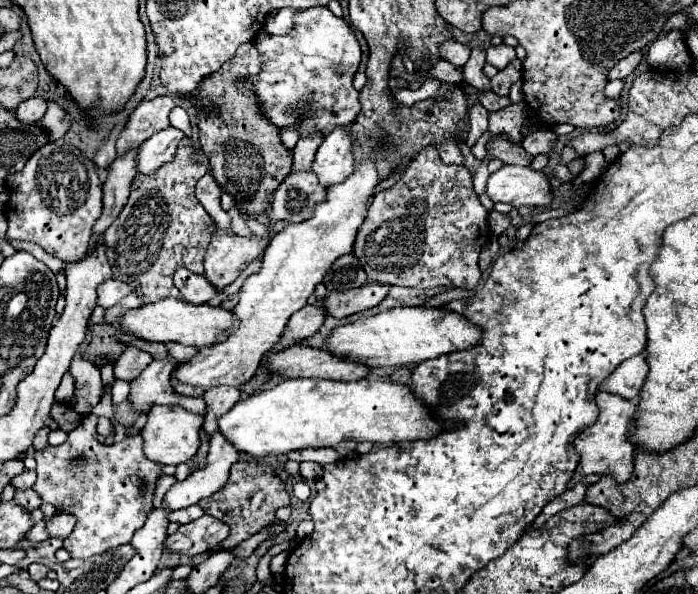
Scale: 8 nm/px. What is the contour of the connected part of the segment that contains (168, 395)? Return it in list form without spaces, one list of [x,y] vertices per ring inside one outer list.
[[[168,343],[168,357],[166,359],[158,359],[158,361],[152,361],[132,383],[130,383],[130,395],[128,395],[128,401],[132,403],[132,409],[138,411],[138,413],[148,413],[154,405],[180,405],[192,413],[200,413],[202,417],[206,415],[207,406],[202,398],[186,397],[174,393],[174,389],[170,387],[170,373],[174,371],[176,363],[180,361],[188,361],[192,355],[198,353],[196,347],[186,347],[186,345],[180,345],[180,343]]]

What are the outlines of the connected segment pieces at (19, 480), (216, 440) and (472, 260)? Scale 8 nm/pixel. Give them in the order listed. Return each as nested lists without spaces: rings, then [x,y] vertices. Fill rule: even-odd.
[[[25,470],[20,475],[16,475],[12,479],[12,487],[20,489],[20,487],[32,487],[36,480],[36,473],[32,470]]]
[[[216,431],[210,439],[210,451],[208,451],[208,463],[204,469],[194,471],[184,481],[176,481],[170,491],[166,493],[164,501],[168,503],[170,511],[188,507],[198,503],[204,497],[210,497],[216,493],[216,489],[222,489],[228,481],[228,471],[232,463],[240,459],[240,453],[224,441],[224,435]]]
[[[434,145],[422,149],[420,155],[406,167],[402,177],[386,191],[380,191],[368,205],[368,215],[356,235],[354,255],[364,267],[370,283],[402,285],[402,287],[460,287],[474,289],[480,281],[478,255],[490,235],[488,211],[480,205],[472,187],[472,175],[462,165],[444,165]]]

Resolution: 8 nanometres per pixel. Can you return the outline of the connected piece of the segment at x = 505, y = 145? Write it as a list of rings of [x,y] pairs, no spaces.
[[[504,135],[492,137],[486,143],[486,149],[488,149],[488,159],[500,159],[506,165],[524,165],[524,167],[528,167],[534,159],[530,153],[524,151],[524,147],[520,143],[516,145]]]

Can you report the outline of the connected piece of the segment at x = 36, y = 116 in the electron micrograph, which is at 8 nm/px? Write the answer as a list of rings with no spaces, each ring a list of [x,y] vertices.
[[[32,97],[32,99],[26,99],[18,105],[18,109],[14,111],[16,119],[18,121],[24,121],[24,125],[36,125],[46,113],[46,103],[44,99],[40,97]]]

